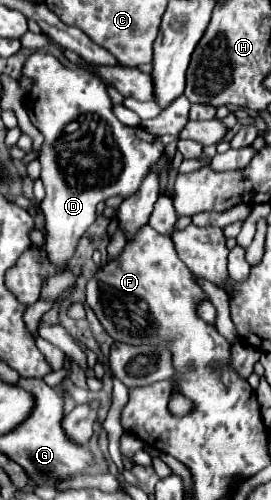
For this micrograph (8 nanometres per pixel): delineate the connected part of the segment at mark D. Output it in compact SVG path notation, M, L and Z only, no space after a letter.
M41 49L29 55L21 69L21 75L33 81L33 87L25 97L25 111L31 123L45 137L39 155L41 181L47 193L41 203L41 211L45 215L45 251L53 267L65 269L69 265L69 259L75 255L79 239L95 221L97 203L115 195L123 199L135 195L145 177L151 173L153 165L163 155L163 143L141 127L133 129L123 125L111 111L111 99L105 91L105 83L81 67L69 69L57 57Z

